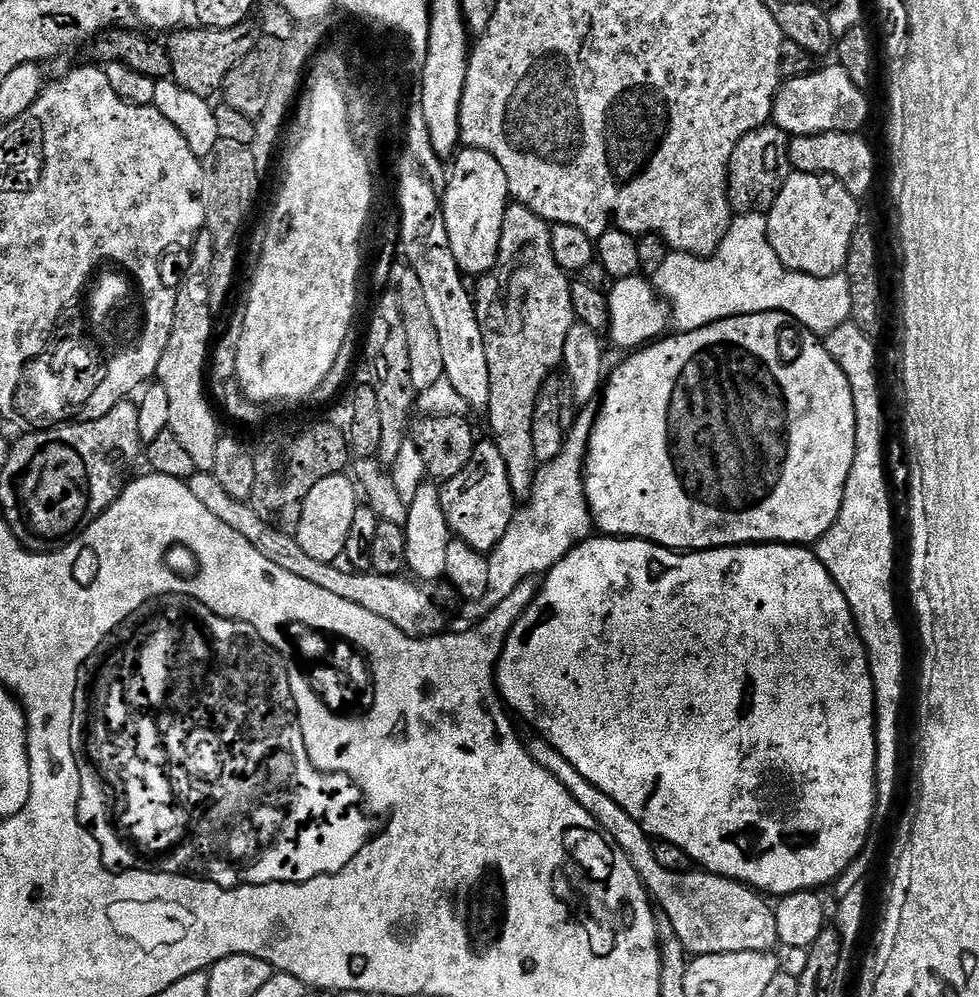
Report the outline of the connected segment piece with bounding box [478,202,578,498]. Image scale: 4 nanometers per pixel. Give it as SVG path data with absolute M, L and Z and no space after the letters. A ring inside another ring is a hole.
M524 202L509 203L506 214L504 215L504 229L502 230L502 242L500 243L500 253L496 259L496 264L492 267L492 271L483 273L480 284L480 292L478 288L478 308L482 313L482 323L484 325L484 340L488 346L489 364L491 366L492 374L492 390L490 401L492 400L492 428L497 432L500 449L504 451L504 457L508 463L508 473L512 479L512 491L516 493L517 497L524 498L532 491L533 483L536 479L538 471L538 461L536 459L536 443L534 442L534 426L536 425L536 403L540 397L540 392L544 388L544 383L549 376L553 375L565 363L564 351L566 350L566 338L570 333L572 324L578 320L578 304L572 301L572 284L569 273L565 272L554 256L554 246L552 245L552 228L544 220L545 217L541 215L537 209L529 206Z

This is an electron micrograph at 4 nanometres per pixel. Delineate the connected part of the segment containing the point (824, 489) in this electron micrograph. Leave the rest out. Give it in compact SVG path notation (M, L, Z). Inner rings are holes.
M755 312L754 314L742 314L731 316L725 320L719 320L708 324L704 328L693 328L681 331L680 336L665 335L639 350L633 351L616 369L611 369L606 380L606 387L602 392L604 405L600 408L600 417L592 428L592 436L587 437L587 463L584 470L586 492L589 506L592 508L592 518L595 527L604 534L619 534L624 538L641 538L651 540L657 544L663 544L666 548L677 550L703 550L706 548L731 548L733 544L751 544L753 542L779 542L781 544L799 544L812 546L823 538L834 526L838 514L842 510L842 498L846 490L846 478L850 478L850 466L854 466L854 450L856 449L856 407L854 406L854 394L848 381L848 376L840 368L840 363L833 358L828 351L827 343L811 328L800 323L791 312Z

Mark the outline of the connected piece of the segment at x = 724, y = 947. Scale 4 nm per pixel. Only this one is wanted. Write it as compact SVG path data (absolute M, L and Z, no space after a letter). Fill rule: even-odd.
M544 742L540 751L536 750L534 755L537 761L552 770L567 786L568 793L588 809L624 847L653 901L657 905L664 904L666 918L671 921L677 938L693 957L731 952L772 952L780 944L773 905L768 905L764 901L767 899L759 891L738 880L730 880L707 870L671 872L656 858L656 850L652 847L653 839L640 821L610 794L603 792L580 769L575 768L551 743Z

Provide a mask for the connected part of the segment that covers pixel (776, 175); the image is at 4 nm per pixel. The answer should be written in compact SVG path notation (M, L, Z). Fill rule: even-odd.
M769 122L760 128L750 130L734 146L734 154L728 163L728 190L730 199L740 210L767 210L778 198L782 186L794 171L790 158L789 133Z

